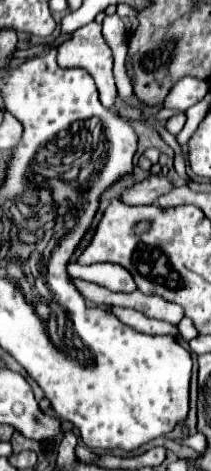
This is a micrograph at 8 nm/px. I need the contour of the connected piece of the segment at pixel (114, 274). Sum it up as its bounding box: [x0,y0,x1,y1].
[67,261,135,293]

